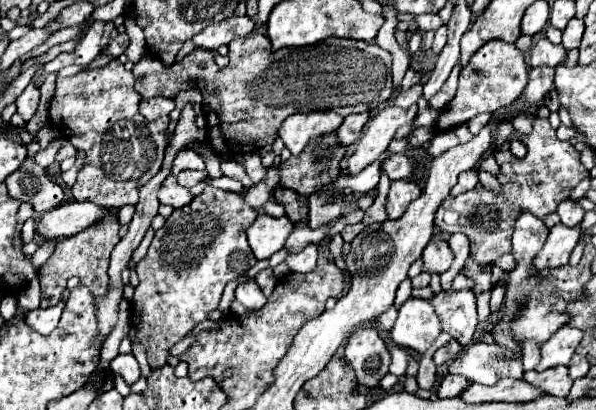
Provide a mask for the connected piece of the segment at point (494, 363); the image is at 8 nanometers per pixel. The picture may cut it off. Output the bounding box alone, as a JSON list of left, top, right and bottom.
[448,343,524,385]

